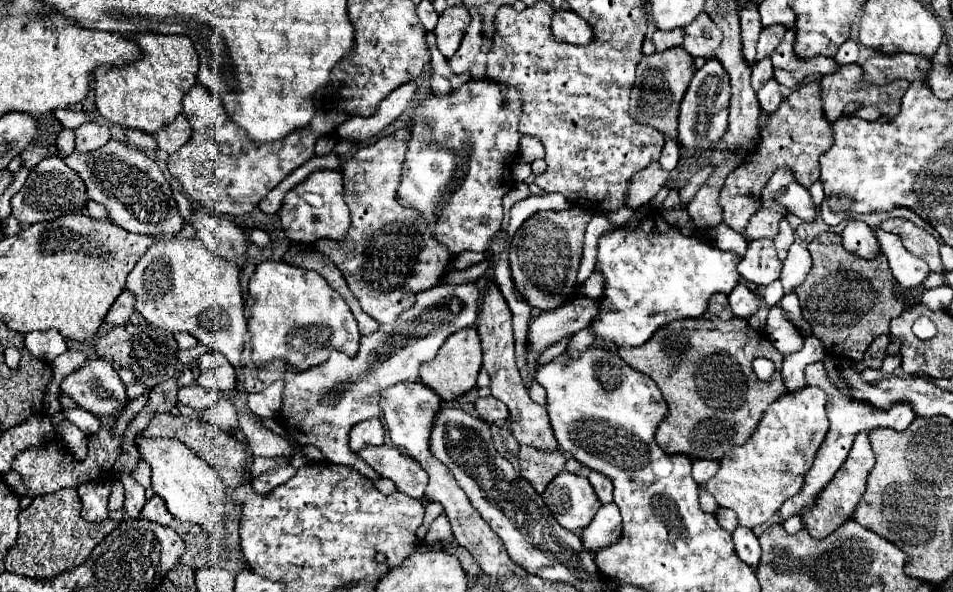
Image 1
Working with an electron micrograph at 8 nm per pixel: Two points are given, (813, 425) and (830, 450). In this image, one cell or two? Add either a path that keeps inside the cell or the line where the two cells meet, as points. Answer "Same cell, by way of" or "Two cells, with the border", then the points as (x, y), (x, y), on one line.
Two cells, with the border (797, 494), (805, 484), (805, 477), (812, 469), (817, 451), (821, 448), (830, 427), (826, 414), (827, 396), (825, 392), (817, 386), (806, 386)

